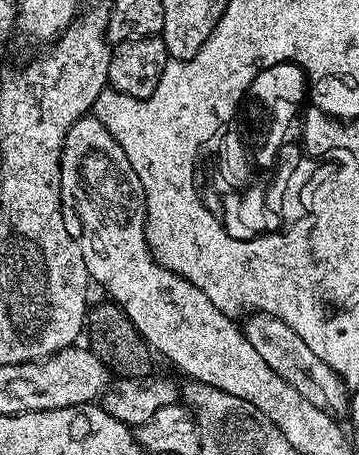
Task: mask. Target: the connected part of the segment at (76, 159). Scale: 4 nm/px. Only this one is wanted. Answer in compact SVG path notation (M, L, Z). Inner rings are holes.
M96 116L78 118L67 130L61 148L59 161L60 195L75 209L79 222L84 226L81 245L83 259L87 265L87 273L92 283L100 282L107 289L106 297L115 302L133 320L137 332L146 340L156 355L164 354L179 370L184 370L191 378L212 386L219 394L232 394L248 402L251 398L263 398L263 382L275 382L275 386L283 386L285 380L277 376L257 356L253 344L249 344L242 329L220 307L214 306L192 282L176 273L153 253L152 243L148 239L147 206L145 188L137 173L133 172L133 164L129 164L129 156L125 156L125 148L111 135L109 128Z

